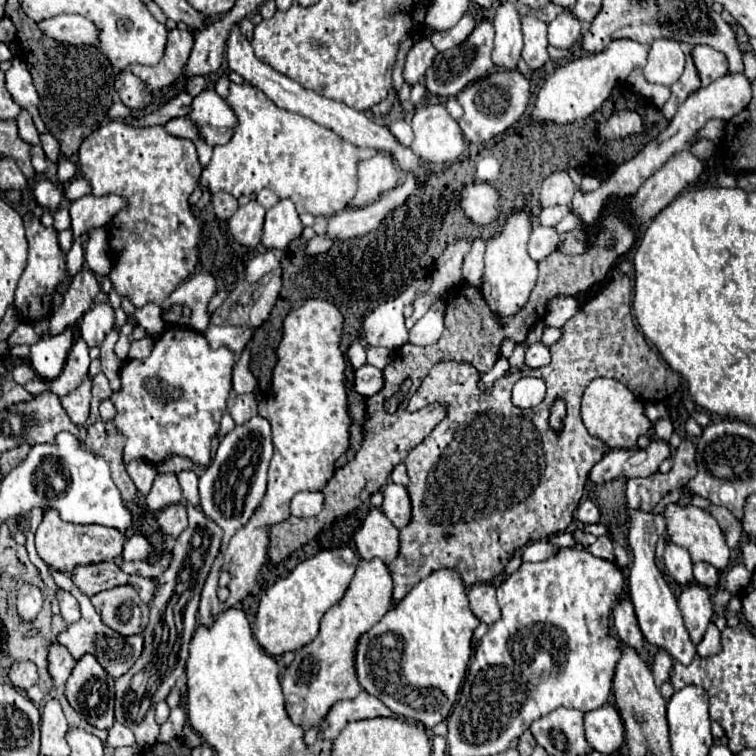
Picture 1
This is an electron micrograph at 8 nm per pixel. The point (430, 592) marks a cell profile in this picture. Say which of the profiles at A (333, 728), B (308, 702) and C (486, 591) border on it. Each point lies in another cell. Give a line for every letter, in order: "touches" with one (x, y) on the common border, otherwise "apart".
A: touches (380, 701)
B: touches (358, 642)
C: touches (470, 607)

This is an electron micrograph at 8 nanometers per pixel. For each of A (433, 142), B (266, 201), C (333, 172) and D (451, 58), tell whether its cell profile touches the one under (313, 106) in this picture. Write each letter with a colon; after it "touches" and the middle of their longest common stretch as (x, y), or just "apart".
A: touches (416, 155)
B: apart
C: touches (308, 117)
D: apart

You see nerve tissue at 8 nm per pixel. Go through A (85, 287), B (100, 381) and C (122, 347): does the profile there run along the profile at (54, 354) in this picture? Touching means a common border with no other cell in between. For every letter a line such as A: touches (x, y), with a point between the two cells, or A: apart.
A: touches (59, 334)
B: apart
C: apart

